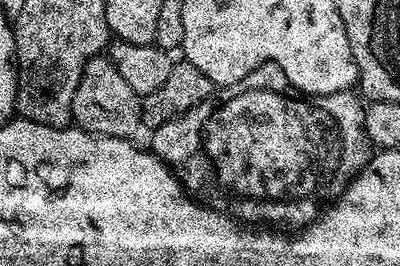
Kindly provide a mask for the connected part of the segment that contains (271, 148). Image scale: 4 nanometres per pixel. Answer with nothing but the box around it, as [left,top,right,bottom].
[151,63,371,229]

